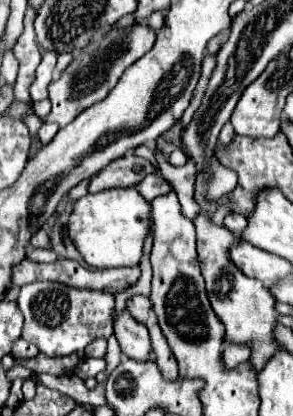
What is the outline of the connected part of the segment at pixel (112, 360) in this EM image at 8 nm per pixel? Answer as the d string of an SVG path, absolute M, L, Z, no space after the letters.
M114 335L107 339L107 344L108 346L105 360L107 363L106 373L109 375L121 362L121 350Z

